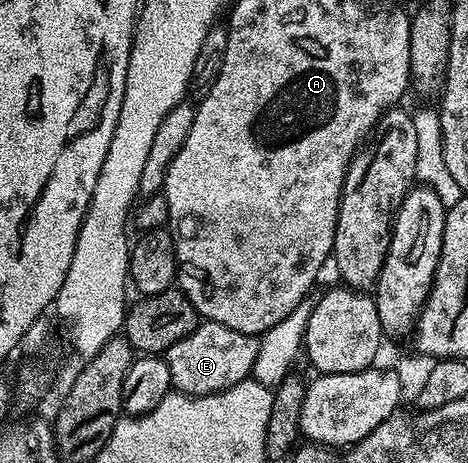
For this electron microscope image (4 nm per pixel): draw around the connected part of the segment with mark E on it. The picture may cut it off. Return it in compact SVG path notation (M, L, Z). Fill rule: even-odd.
M200 322L193 333L181 337L181 341L165 353L171 386L185 395L212 395L229 389L251 375L258 348L259 339L256 336L237 333L237 329L229 329L220 323Z

